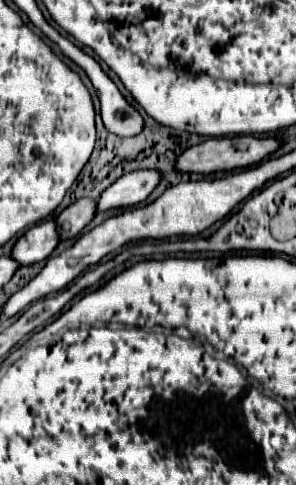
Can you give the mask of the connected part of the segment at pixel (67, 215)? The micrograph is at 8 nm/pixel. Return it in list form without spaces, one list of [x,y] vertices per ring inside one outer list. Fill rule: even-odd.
[[[83,197],[83,199],[71,203],[69,207],[65,207],[59,213],[59,217],[55,219],[57,227],[59,227],[59,233],[61,233],[61,239],[75,237],[79,231],[83,231],[91,223],[95,213],[97,213],[97,201],[87,199],[87,197]]]

